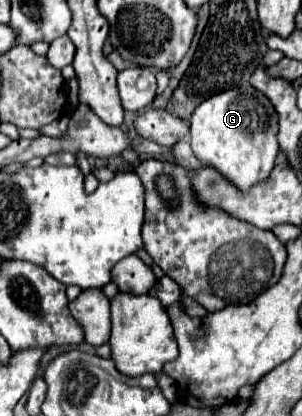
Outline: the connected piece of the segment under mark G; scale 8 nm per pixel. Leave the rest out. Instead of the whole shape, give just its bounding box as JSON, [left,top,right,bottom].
[189,85,279,191]

